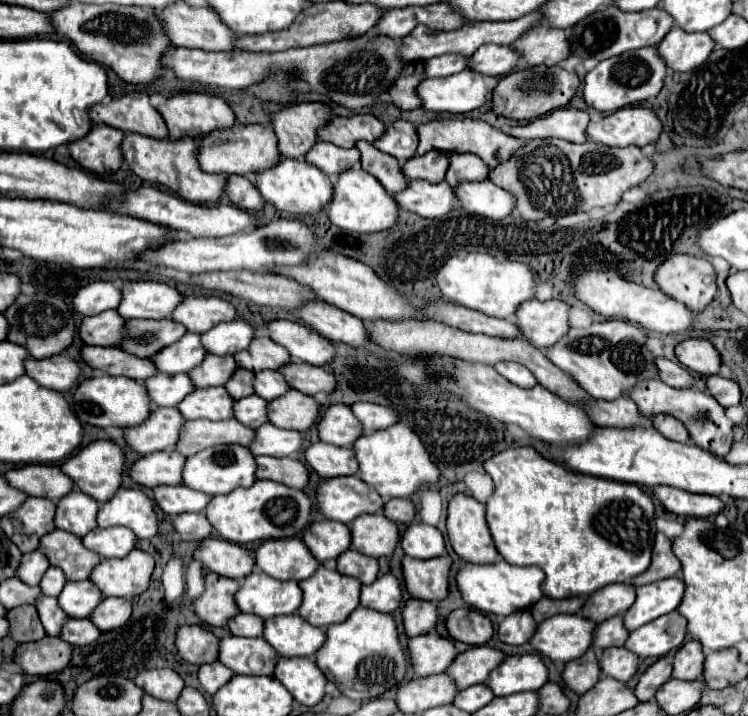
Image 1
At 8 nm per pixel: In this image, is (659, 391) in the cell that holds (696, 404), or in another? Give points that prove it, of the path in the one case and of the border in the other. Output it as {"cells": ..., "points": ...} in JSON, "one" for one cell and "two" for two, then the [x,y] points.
{"cells":"one","points":[[678,399]]}

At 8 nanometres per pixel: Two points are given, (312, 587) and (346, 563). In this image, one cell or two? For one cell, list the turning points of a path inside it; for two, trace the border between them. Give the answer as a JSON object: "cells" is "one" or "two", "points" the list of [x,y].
{"cells":"two","points":[[334,567],[336,571],[339,571],[339,574],[344,574],[345,576],[356,578],[357,580],[360,580],[362,582],[362,585]]}

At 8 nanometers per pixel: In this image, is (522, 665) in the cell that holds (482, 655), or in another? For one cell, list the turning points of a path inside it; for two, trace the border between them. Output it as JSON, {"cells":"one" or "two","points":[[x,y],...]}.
{"cells":"two","points":[[487,683],[489,676],[491,675],[491,672],[495,670],[497,666],[500,666],[505,661],[505,658],[507,656]]}

